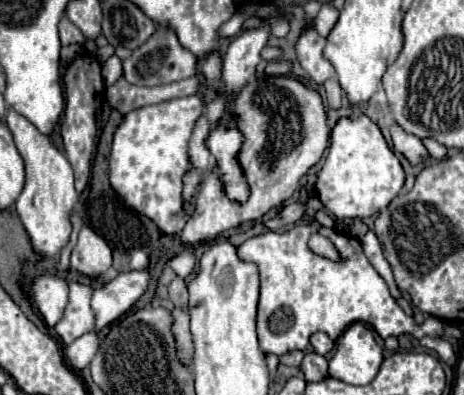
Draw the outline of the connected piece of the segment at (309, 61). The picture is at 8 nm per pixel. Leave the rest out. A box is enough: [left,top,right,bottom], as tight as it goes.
[294,24,336,84]

